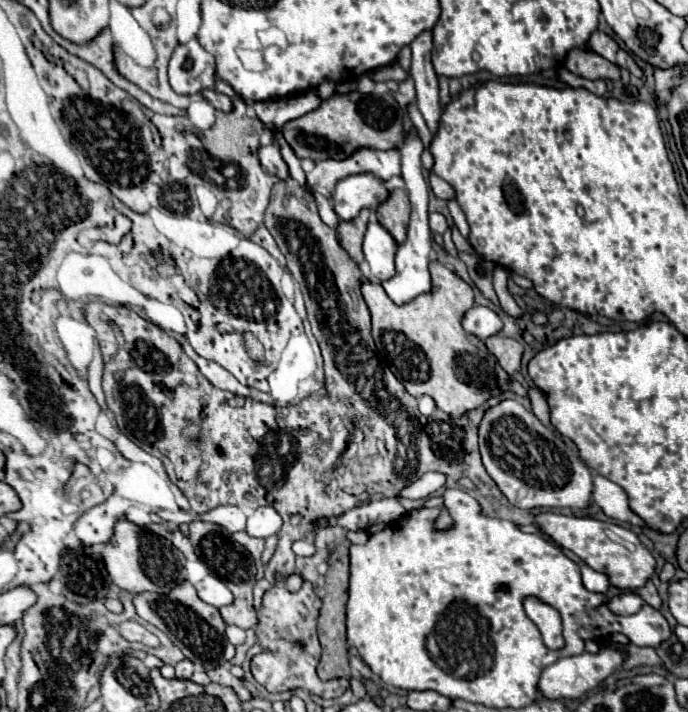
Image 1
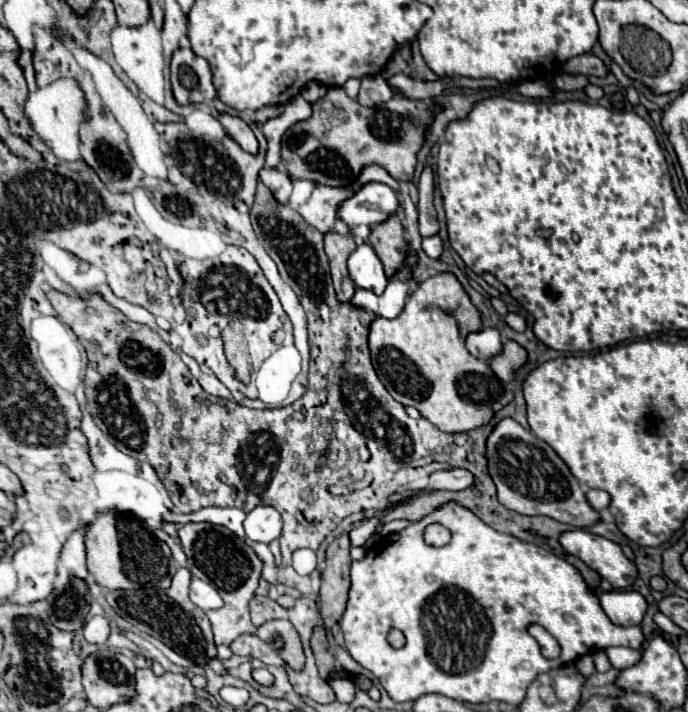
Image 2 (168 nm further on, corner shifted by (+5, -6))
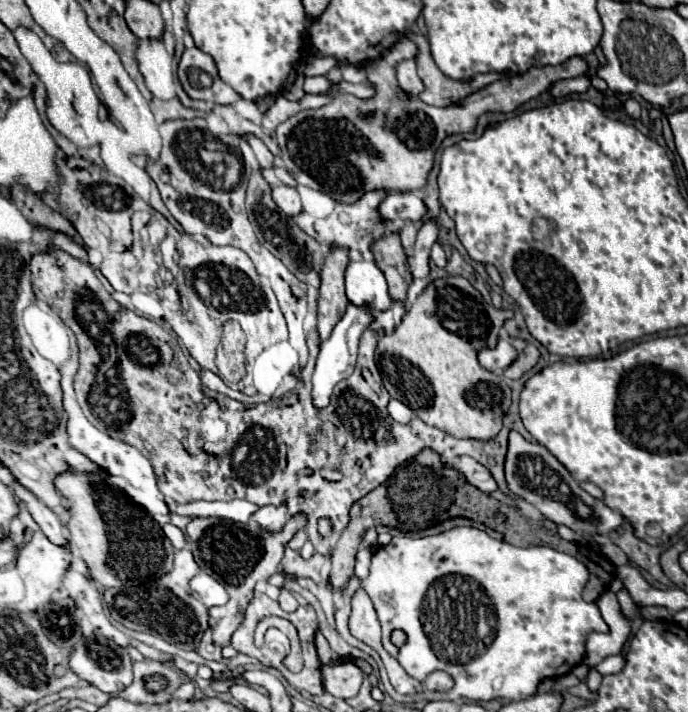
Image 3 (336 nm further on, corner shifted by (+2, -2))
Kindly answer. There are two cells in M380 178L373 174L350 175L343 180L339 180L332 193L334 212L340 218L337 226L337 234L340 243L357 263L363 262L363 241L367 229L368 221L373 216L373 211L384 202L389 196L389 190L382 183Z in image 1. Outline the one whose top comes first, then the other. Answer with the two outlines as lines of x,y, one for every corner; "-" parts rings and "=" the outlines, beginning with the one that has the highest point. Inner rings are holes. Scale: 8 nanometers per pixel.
371,173
350,175
339,180
332,193
331,205
340,221
356,218
363,208
377,209
389,196
389,190
382,182
=
363,208
361,212
348,221
340,221
337,226
337,234
340,243
357,263
363,262
363,241
368,221
373,216
373,210

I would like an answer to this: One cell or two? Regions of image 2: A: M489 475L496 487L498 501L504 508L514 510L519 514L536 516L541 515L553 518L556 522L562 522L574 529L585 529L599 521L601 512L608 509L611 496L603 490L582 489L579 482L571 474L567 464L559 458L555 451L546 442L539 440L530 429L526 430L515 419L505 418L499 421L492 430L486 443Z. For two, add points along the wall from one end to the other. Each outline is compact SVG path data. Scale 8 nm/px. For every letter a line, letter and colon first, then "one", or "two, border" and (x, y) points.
A: two, border (585, 490), (584, 496), (587, 501), (600, 512)

